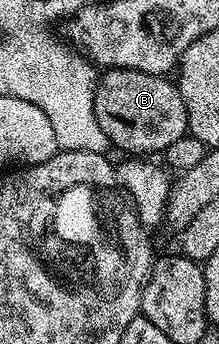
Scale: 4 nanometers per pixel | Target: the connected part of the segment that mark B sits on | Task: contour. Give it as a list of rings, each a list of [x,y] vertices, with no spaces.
[[[110,67],[100,72],[95,89],[95,121],[99,121],[99,129],[107,133],[110,144],[121,151],[129,151],[133,157],[149,157],[152,151],[163,153],[167,145],[179,141],[189,130],[187,121],[187,105],[181,96],[180,86],[172,83],[172,78],[164,75],[152,75],[126,67]]]

